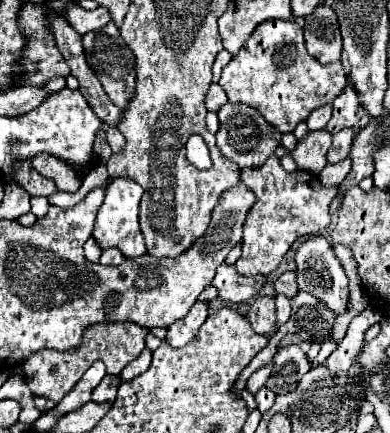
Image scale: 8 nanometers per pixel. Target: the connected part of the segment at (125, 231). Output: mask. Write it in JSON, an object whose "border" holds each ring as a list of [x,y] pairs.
{"border":[[[112,178],[106,200],[98,210],[92,236],[102,250],[118,248],[126,258],[138,258],[146,254],[144,236],[139,227],[139,203],[142,198],[142,188],[128,178]]]}

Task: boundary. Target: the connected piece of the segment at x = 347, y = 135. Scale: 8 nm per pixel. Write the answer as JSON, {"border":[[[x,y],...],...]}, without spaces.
{"border":[[[342,130],[342,132],[334,134],[332,146],[330,146],[330,150],[328,150],[328,164],[338,164],[338,162],[342,162],[342,160],[350,154],[352,140],[354,140],[352,130]]]}

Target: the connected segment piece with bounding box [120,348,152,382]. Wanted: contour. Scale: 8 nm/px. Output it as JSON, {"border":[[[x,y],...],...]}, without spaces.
{"border":[[[144,348],[144,350],[140,352],[140,356],[134,358],[134,360],[132,360],[124,370],[122,370],[122,374],[120,374],[122,382],[132,380],[132,378],[140,376],[142,372],[146,372],[146,370],[150,368],[150,362],[152,362],[152,352],[150,352],[148,348]]]}

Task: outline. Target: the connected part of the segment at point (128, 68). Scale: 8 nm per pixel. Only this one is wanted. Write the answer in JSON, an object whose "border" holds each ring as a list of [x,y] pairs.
{"border":[[[112,22],[110,26],[104,26],[102,30],[94,30],[82,36],[82,42],[84,42],[86,60],[90,68],[94,70],[96,78],[100,80],[100,84],[104,86],[104,92],[120,110],[126,110],[130,98],[134,96],[134,88],[136,88],[136,60],[134,60],[130,46],[120,38],[116,24]]]}

